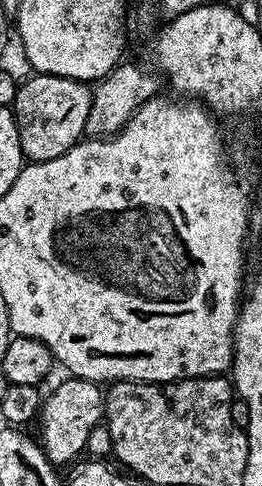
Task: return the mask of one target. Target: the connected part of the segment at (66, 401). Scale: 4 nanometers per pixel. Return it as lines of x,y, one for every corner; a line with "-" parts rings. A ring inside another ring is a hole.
64,378
64,383
55,387
51,396
42,400
41,410
37,416
41,446
47,460
56,465
67,463
70,459
78,460
85,451
86,441
95,426
102,424
105,419
105,391
100,384
90,379

